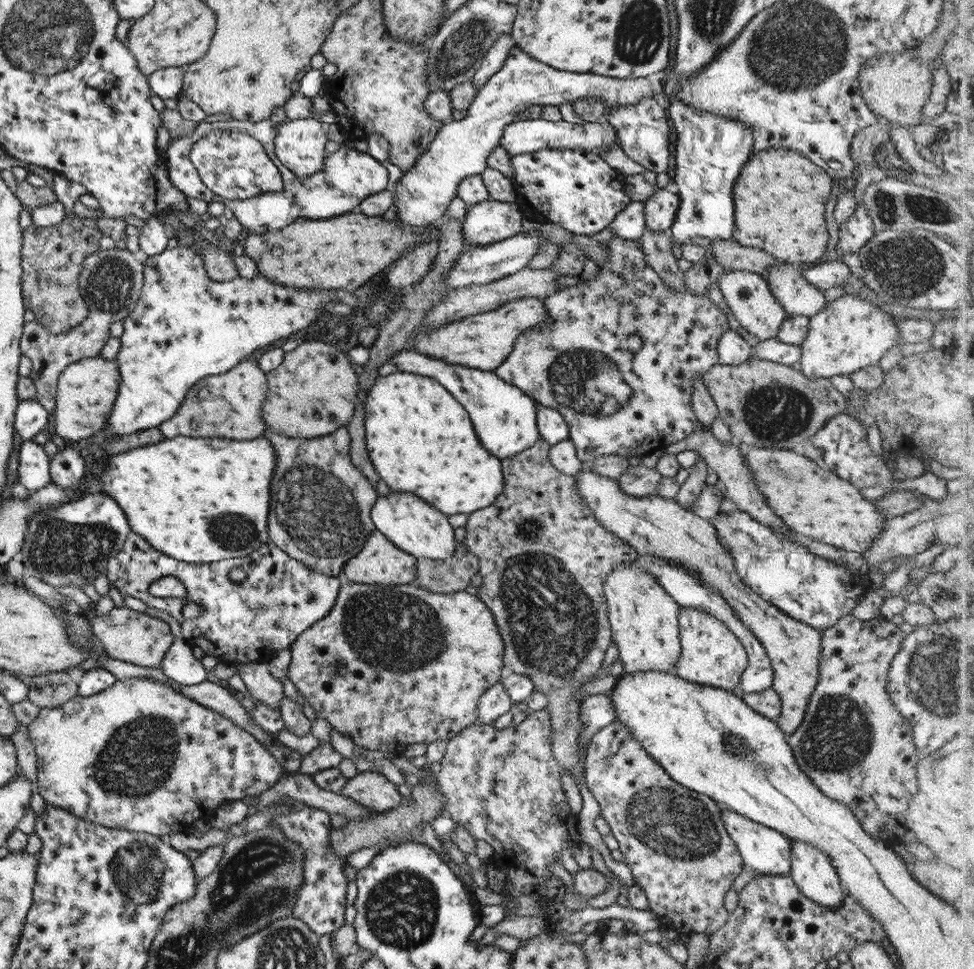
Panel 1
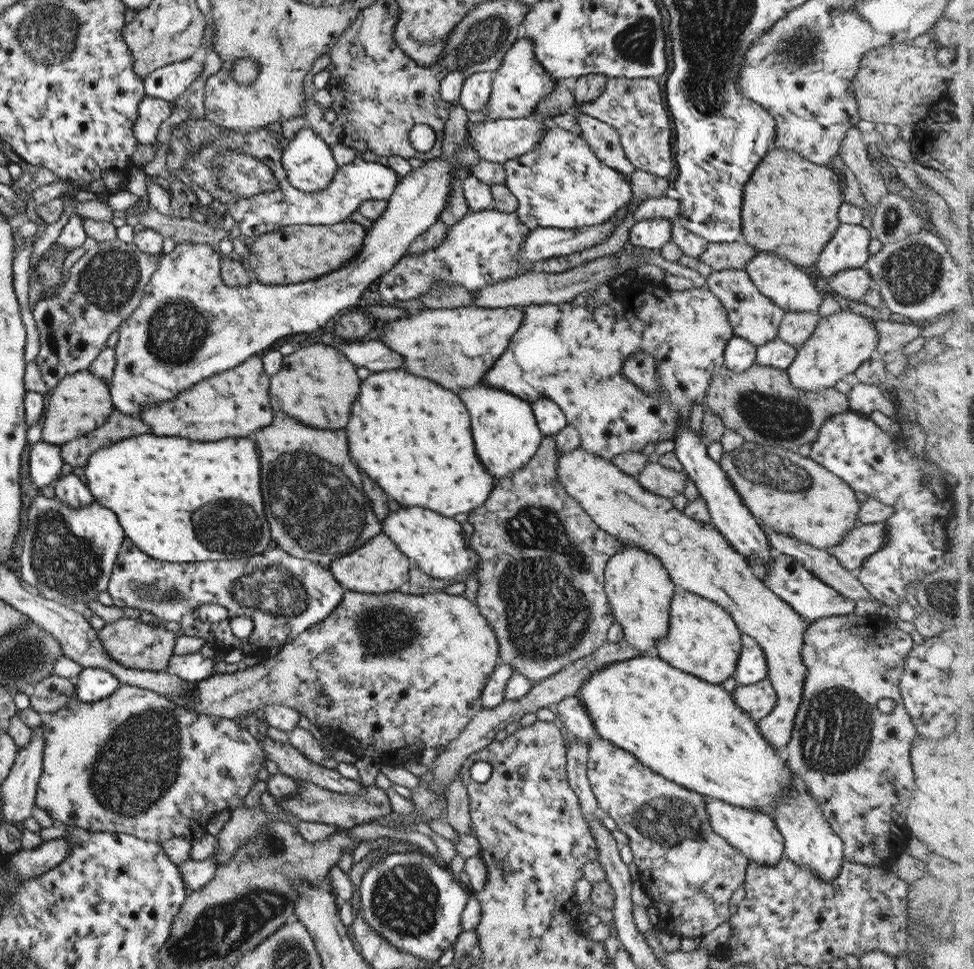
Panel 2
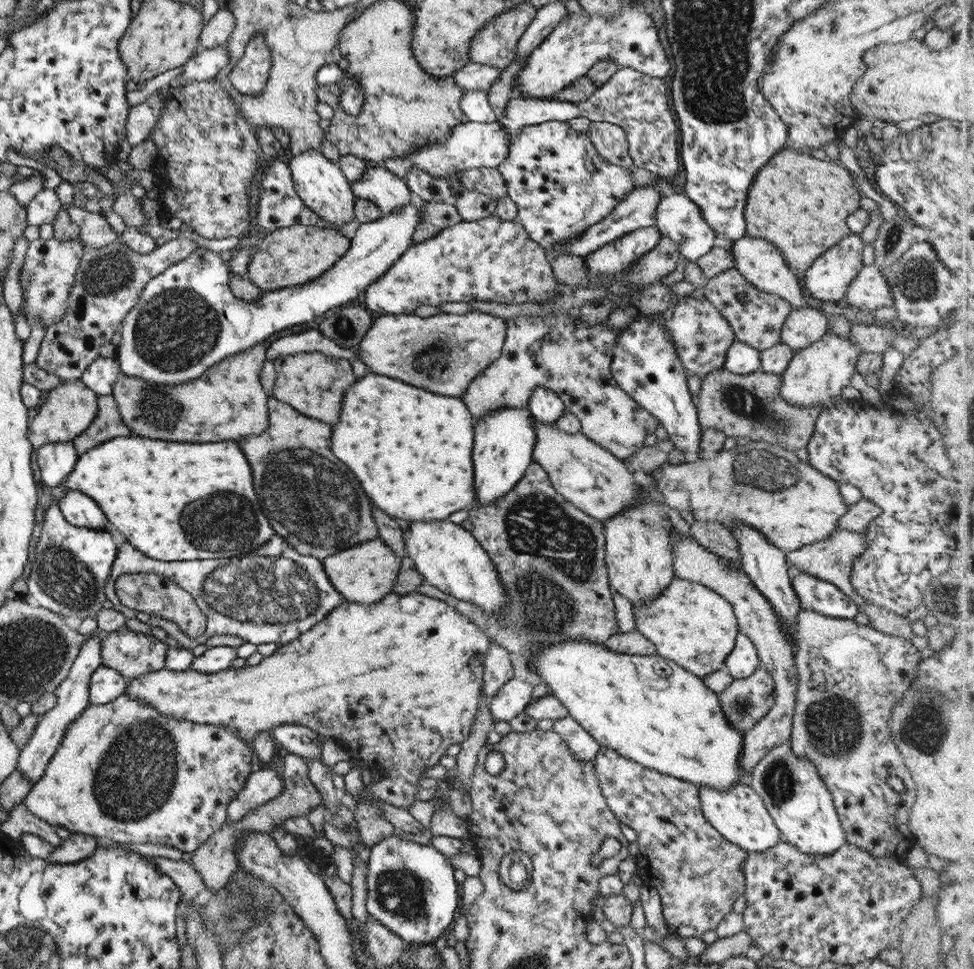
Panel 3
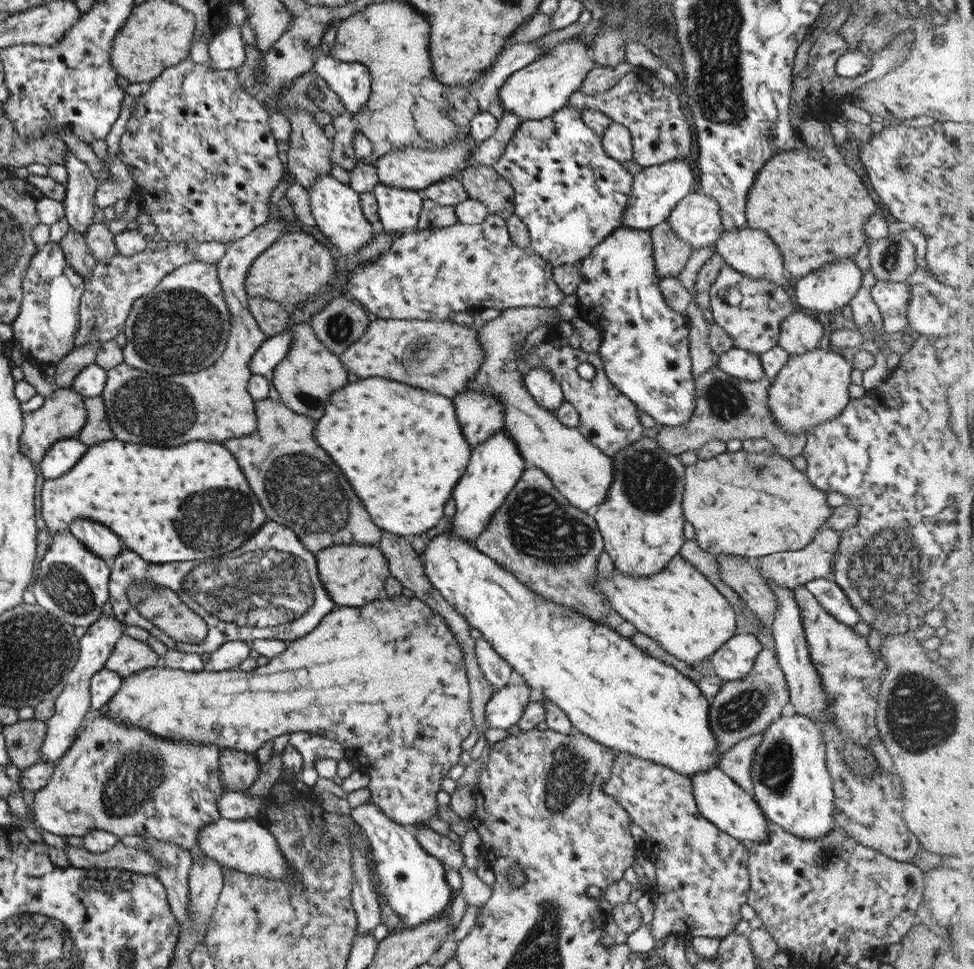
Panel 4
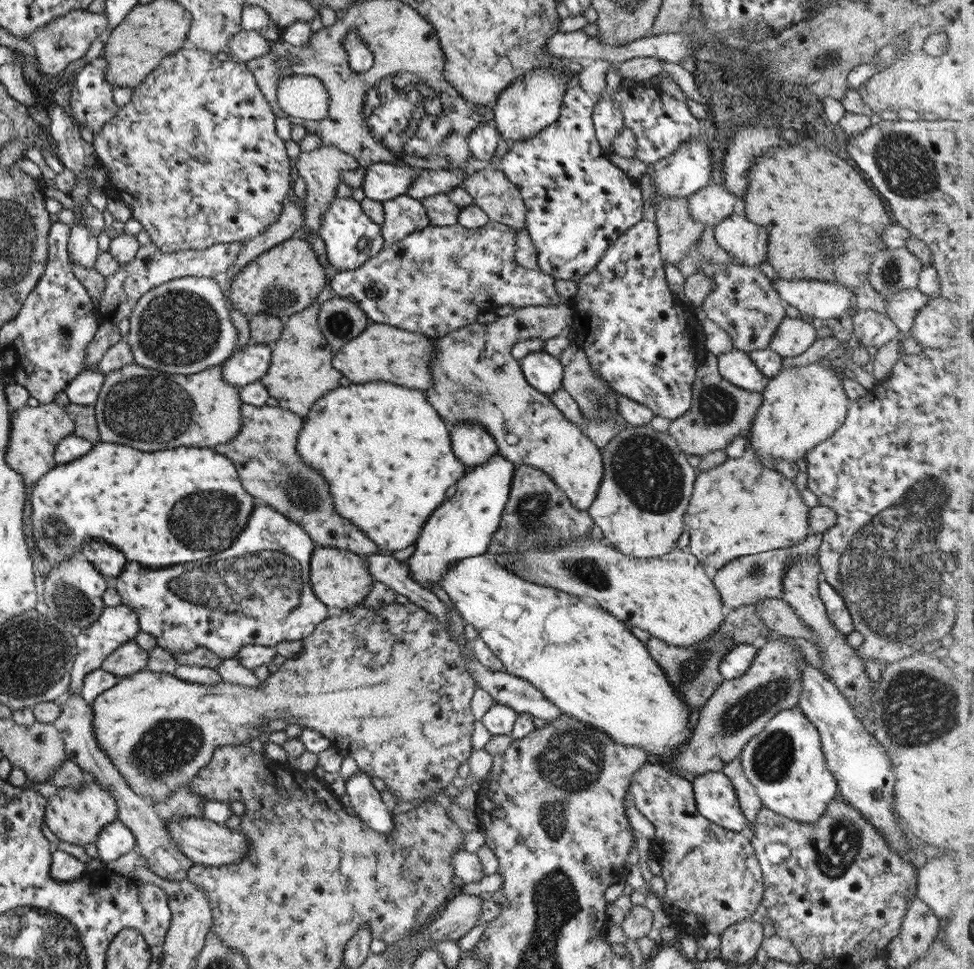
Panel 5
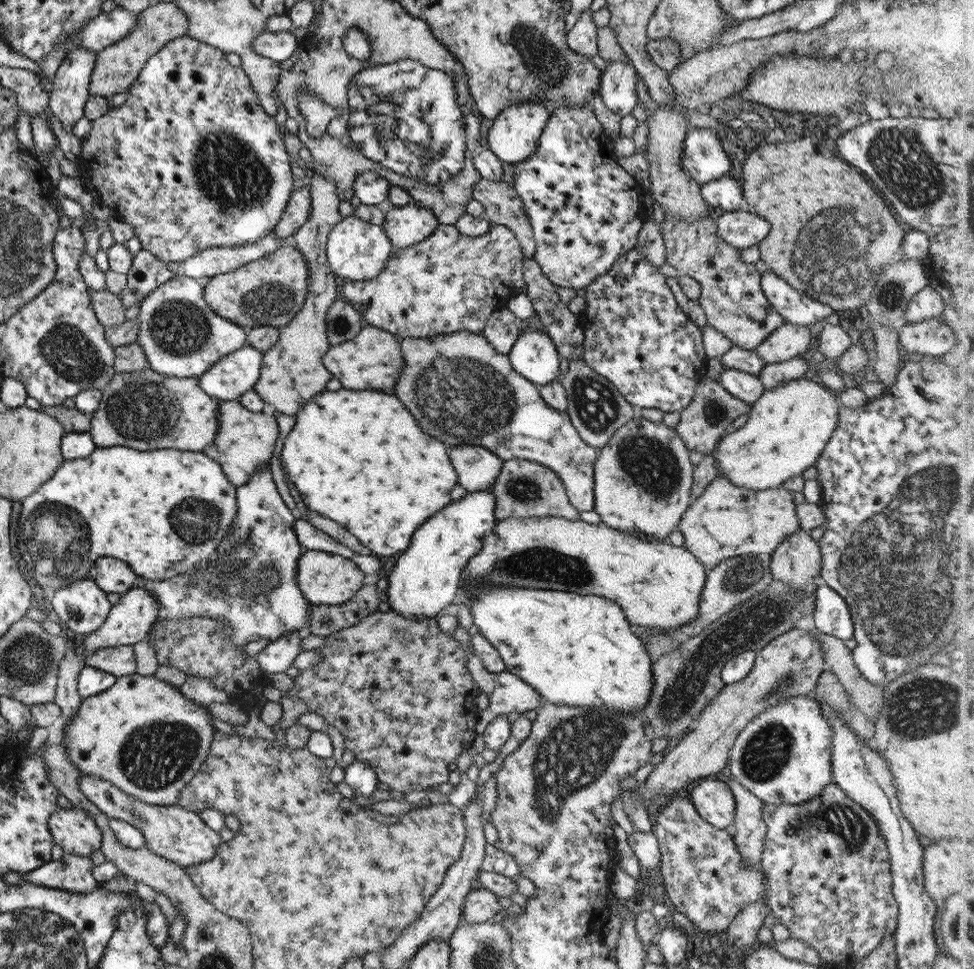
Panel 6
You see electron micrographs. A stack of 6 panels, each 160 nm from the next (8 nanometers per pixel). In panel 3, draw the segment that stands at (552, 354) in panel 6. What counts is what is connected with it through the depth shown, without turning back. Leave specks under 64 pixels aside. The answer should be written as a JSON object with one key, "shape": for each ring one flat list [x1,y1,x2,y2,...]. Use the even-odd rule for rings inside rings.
{"shape":[[535,387,528,398,525,407,534,421,543,424,554,424,564,412,562,400,548,388]]}

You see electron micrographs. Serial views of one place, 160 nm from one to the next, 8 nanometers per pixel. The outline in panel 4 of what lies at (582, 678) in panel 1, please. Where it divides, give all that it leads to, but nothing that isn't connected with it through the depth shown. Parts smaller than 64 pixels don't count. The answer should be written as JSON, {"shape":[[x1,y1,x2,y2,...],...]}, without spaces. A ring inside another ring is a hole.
{"shape":[[528,465,523,469,473,545,547,602,571,608,591,622,607,625,621,637,629,639,637,633,592,586,597,577,595,562,604,548,594,518,571,506,542,470]]}

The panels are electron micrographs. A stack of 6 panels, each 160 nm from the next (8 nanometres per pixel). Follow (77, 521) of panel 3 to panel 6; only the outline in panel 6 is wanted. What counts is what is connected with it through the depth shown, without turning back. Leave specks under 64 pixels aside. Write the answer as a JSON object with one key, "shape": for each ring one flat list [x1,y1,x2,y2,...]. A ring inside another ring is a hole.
{"shape":[[109,556,94,560,88,576,106,594,122,595,134,586,136,574,127,563]]}

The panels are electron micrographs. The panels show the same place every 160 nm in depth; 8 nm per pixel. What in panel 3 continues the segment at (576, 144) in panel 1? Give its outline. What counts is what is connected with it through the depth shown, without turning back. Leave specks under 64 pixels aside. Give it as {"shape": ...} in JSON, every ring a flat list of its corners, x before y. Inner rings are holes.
{"shape":[[466,121,454,126,449,134,449,138,445,142,433,143,424,148,419,148,419,150,413,150,407,156,387,158,387,160,380,163,382,168,401,179,408,173,409,169,417,169,430,174,432,177,445,179,463,169,497,168,505,160,511,141,511,135,507,135,503,131,503,126,499,125,496,121,491,123]]}

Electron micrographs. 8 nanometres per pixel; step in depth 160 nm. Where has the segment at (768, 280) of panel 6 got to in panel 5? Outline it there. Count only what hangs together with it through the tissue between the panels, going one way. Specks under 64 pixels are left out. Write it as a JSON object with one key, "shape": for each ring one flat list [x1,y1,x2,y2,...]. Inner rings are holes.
{"shape":[[775,278,771,283,774,291,782,302,799,310,802,317,807,319,846,319,846,316,849,313,849,304,851,304,851,295,853,294,853,291,844,288,844,286,841,286,838,282,817,280,787,281,781,278]]}

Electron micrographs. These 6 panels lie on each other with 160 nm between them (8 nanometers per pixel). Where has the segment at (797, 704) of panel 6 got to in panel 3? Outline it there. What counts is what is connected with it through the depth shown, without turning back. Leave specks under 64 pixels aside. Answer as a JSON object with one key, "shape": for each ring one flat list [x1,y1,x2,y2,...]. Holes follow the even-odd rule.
{"shape":[[785,740,777,748,771,748,763,758,752,767,748,773,747,784,761,797,769,816,773,819,779,831,781,841,792,844,798,852,813,856,825,856,831,854,840,844,845,842,845,835,840,825,837,812,832,803,831,793,827,790,826,783,819,776,814,764,807,759,791,752,791,744]]}

